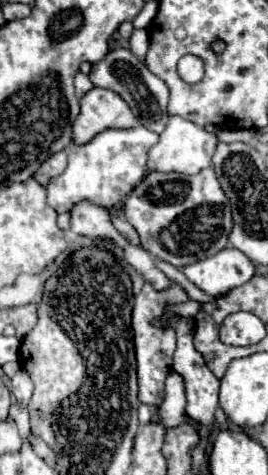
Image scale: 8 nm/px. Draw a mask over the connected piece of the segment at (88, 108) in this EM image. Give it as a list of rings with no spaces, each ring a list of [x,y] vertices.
[[[93,88],[81,98],[81,112],[73,122],[73,142],[91,142],[95,134],[109,128],[133,128],[137,120],[119,94],[103,88]]]

